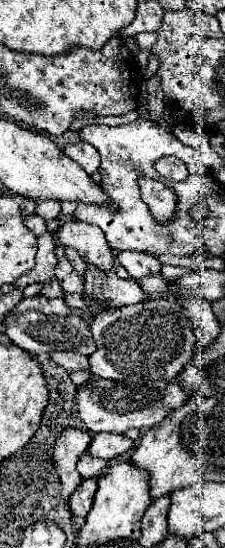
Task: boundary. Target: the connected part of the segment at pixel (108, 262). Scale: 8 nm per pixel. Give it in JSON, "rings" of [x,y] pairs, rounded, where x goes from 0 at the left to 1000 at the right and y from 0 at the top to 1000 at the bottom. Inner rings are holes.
{"rings":[[[284,398],[249,438],[302,453],[347,456],[347,464],[409,485],[444,489],[453,496],[489,496],[507,485],[507,460],[480,449],[462,423],[436,412]]]}

